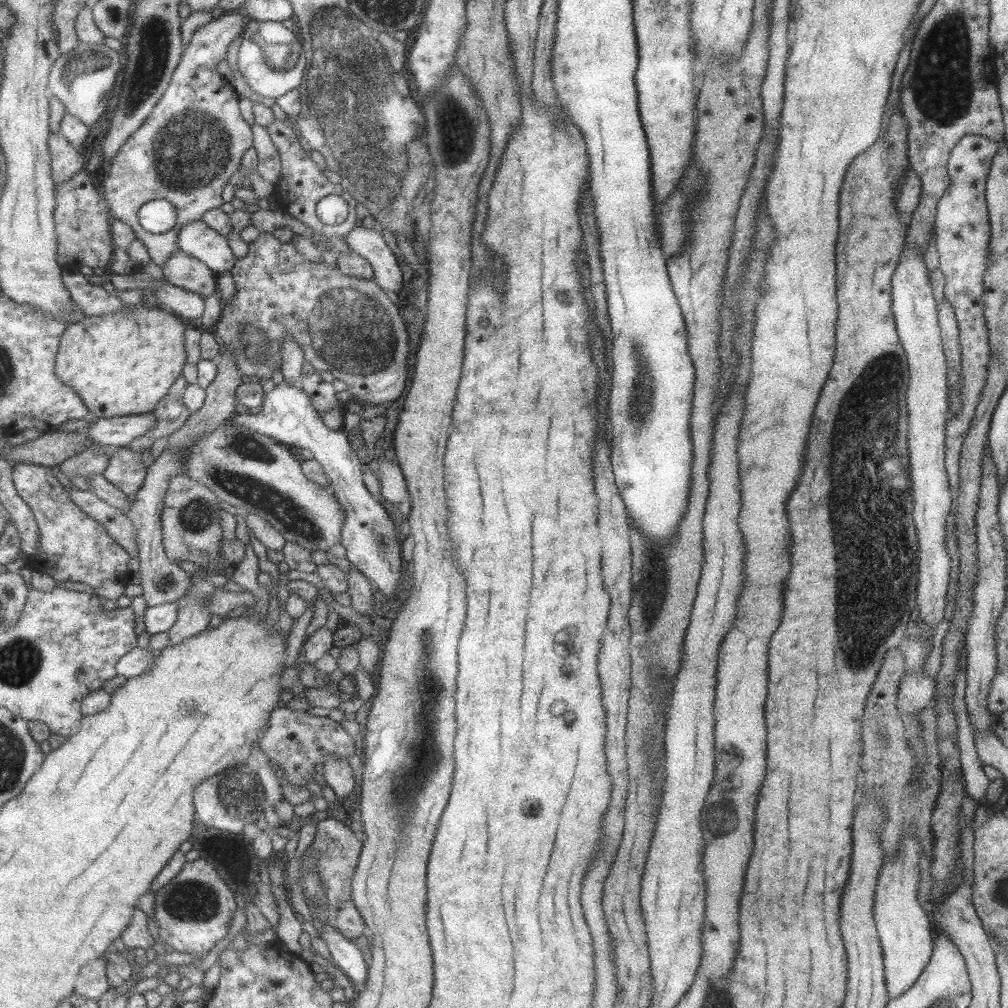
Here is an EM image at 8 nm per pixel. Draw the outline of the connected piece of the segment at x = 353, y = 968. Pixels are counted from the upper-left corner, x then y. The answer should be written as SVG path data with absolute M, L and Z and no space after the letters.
M320 921L323 934L319 937L325 942L330 952L330 962L347 976L356 989L363 987L368 973L368 958L361 955L359 948L345 938L338 930Z

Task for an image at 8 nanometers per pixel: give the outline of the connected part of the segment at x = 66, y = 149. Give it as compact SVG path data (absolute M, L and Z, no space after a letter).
M50 131L48 138L50 151L50 172L54 184L65 183L81 170L83 158L75 148L69 146L69 141L59 132Z

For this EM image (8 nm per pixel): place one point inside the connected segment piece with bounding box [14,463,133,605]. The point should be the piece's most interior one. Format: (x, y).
(71, 546)

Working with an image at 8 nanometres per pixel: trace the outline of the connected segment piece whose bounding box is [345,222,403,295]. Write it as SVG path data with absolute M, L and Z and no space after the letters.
M360 222L345 236L346 249L365 258L372 268L372 278L382 292L396 294L401 289L401 268L387 248L381 232L365 228Z

